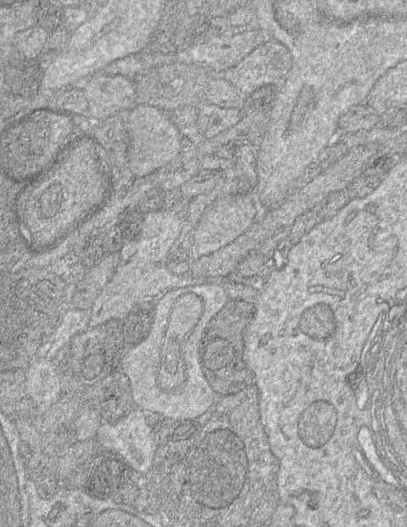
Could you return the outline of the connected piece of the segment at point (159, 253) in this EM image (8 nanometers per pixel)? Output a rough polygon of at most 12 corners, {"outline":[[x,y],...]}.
{"outline":[[145,214],[112,279],[90,327],[122,321],[168,290],[208,283],[167,268],[183,216]]}

